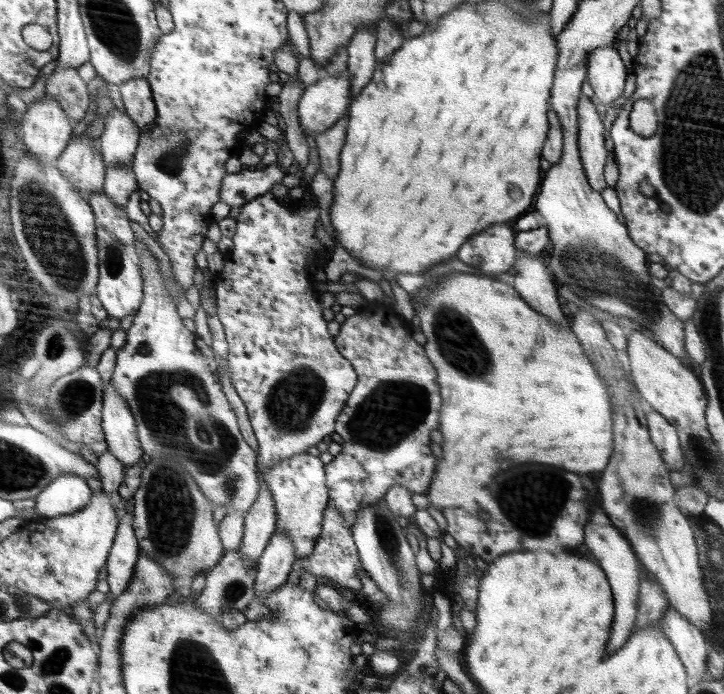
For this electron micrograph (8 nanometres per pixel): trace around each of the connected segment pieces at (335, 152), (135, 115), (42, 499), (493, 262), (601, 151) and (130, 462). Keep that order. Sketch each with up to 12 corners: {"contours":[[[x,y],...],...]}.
{"contours":[[[348,119],[314,136],[320,171],[335,179],[346,142]],[[148,78],[119,85],[139,132],[153,128],[157,107]],[[67,472],[35,497],[49,519],[89,504],[84,478]],[[504,223],[466,242],[458,258],[503,278],[515,263],[516,233]],[[577,102],[581,162],[593,190],[606,188],[607,128],[594,104]],[[109,381],[102,428],[125,466],[142,458],[137,421]]]}

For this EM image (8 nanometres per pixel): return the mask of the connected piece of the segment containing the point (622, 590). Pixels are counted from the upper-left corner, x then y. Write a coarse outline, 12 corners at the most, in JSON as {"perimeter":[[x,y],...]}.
{"perimeter":[[595,514],[584,543],[608,576],[614,606],[606,654],[634,630],[640,566],[613,519]]}

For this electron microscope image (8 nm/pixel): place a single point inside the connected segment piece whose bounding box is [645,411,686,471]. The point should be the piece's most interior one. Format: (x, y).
(666, 439)

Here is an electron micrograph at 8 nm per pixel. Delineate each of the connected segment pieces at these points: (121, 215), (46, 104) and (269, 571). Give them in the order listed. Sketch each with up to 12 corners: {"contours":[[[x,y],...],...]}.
{"contours":[[[92,193],[88,203],[118,242],[134,246],[126,207],[114,204],[104,193]],[[46,94],[20,121],[25,152],[56,162],[72,126],[61,103]],[[274,532],[259,564],[254,601],[287,582],[298,559]]]}

